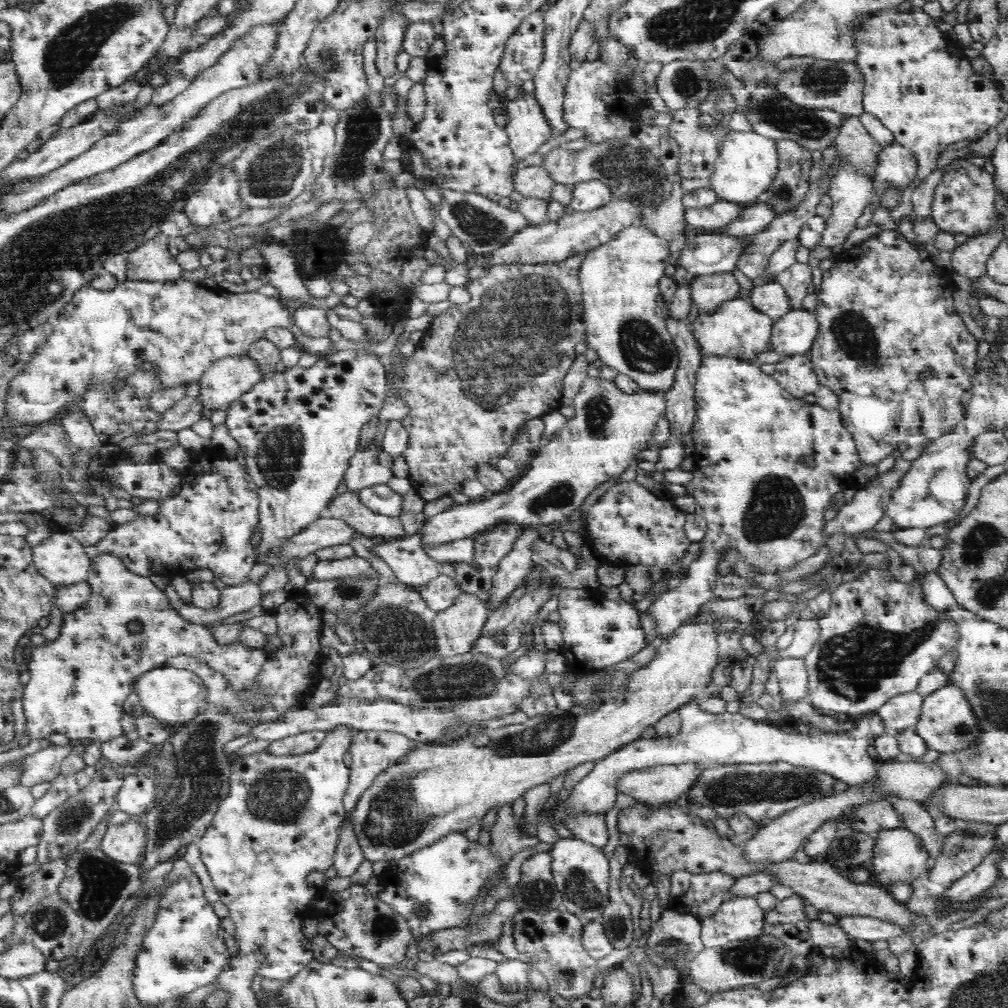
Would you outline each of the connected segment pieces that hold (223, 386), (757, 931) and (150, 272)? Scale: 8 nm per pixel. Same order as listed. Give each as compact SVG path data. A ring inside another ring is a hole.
M250 356L220 358L201 376L199 396L206 409L227 409L264 379L258 362Z
M736 896L724 901L717 912L702 920L700 939L705 948L720 948L735 940L761 935L764 921L756 896Z
M160 232L125 254L128 263L127 278L151 281L179 279L184 270L170 254L168 238Z

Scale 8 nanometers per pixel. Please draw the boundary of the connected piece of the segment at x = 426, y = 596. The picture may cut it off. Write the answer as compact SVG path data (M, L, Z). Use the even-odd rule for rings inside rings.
M441 575L435 580L428 581L424 586L417 589L427 605L438 612L444 612L450 608L460 596L462 596L462 587L454 578Z

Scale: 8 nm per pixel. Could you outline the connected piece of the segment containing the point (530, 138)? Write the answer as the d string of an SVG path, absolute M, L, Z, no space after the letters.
M524 91L518 98L505 102L505 105L508 116L505 128L510 148L518 161L524 160L552 138L552 125L548 123L535 94Z

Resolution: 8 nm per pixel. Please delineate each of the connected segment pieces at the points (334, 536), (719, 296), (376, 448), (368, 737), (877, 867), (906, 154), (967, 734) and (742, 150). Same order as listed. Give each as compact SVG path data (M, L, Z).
M324 515L308 524L300 534L292 536L284 544L284 555L290 558L304 558L307 554L315 553L320 548L328 548L338 544L348 544L352 538L358 536L358 531L348 525L346 521Z
M732 271L694 276L690 286L690 297L698 310L714 312L720 304L738 298L740 281Z
M373 442L352 456L348 470L344 474L344 484L350 491L373 487L385 482L394 475L392 469L380 464L380 444Z
M359 731L350 746L352 766L350 766L349 788L344 796L343 806L346 809L346 816L356 808L360 796L364 794L364 790L370 788L370 784L384 770L399 763L401 756L407 752L411 739L403 734L394 731Z
M894 828L879 832L874 848L874 858L870 863L873 872L873 881L886 888L892 884L912 884L920 878L922 872L928 871L931 864L930 856L923 841L906 828Z
M894 141L890 146L883 147L878 158L878 166L876 166L876 176L872 178L873 189L875 194L882 193L882 204L880 206L888 207L892 210L900 203L898 187L907 185L917 173L917 160L915 155L909 148L902 146L899 142Z
M948 682L940 689L924 697L922 714L917 722L916 730L924 738L928 748L939 753L968 750L982 736L980 717L974 713L964 689L954 682Z
M756 131L730 132L724 140L722 152L716 160L716 172L710 178L710 187L715 190L720 200L750 204L756 202L760 194L772 186L778 174L780 157L776 139L758 134Z

